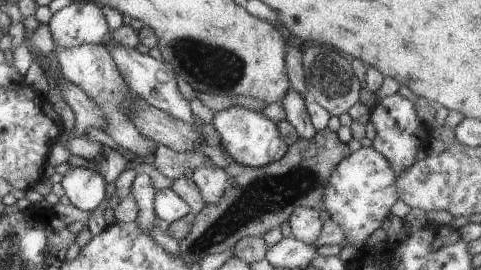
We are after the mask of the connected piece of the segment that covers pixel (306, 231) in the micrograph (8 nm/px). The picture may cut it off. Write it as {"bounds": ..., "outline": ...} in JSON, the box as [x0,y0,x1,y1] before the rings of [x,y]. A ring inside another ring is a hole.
{"bounds":[287,207,324,246],"outline":[[[300,207],[292,212],[287,224],[291,227],[291,237],[314,246],[322,234],[324,223],[314,208]]]}

